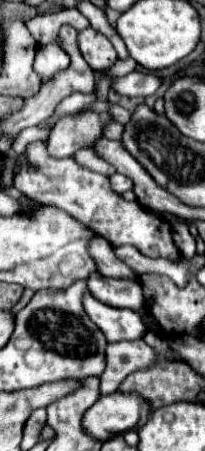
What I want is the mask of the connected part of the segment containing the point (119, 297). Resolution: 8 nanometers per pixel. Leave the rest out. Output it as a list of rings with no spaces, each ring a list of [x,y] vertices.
[[[96,272],[86,280],[88,290],[92,296],[108,306],[118,306],[118,308],[144,308],[144,296],[142,296],[142,286],[136,280],[110,280]]]

